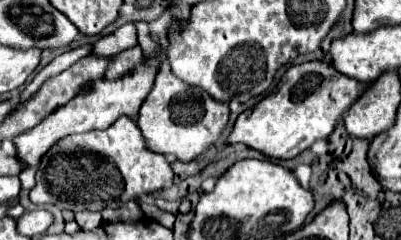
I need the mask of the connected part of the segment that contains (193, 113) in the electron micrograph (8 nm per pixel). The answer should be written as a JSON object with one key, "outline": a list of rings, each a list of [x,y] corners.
{"outline":[[[135,22],[135,26],[137,26],[137,34],[139,34],[139,46],[143,48],[145,56],[149,54],[149,56],[161,58],[161,70],[155,78],[155,86],[153,86],[151,94],[147,96],[147,100],[143,102],[143,106],[139,110],[139,120],[137,120],[137,126],[145,138],[145,148],[149,148],[151,152],[157,152],[157,154],[173,154],[173,156],[177,156],[177,160],[189,162],[189,160],[197,158],[209,144],[213,144],[221,136],[221,132],[229,120],[229,106],[225,102],[217,102],[213,96],[209,96],[201,88],[179,80],[171,72],[171,66],[165,60],[157,38],[151,34],[149,24]]]}

